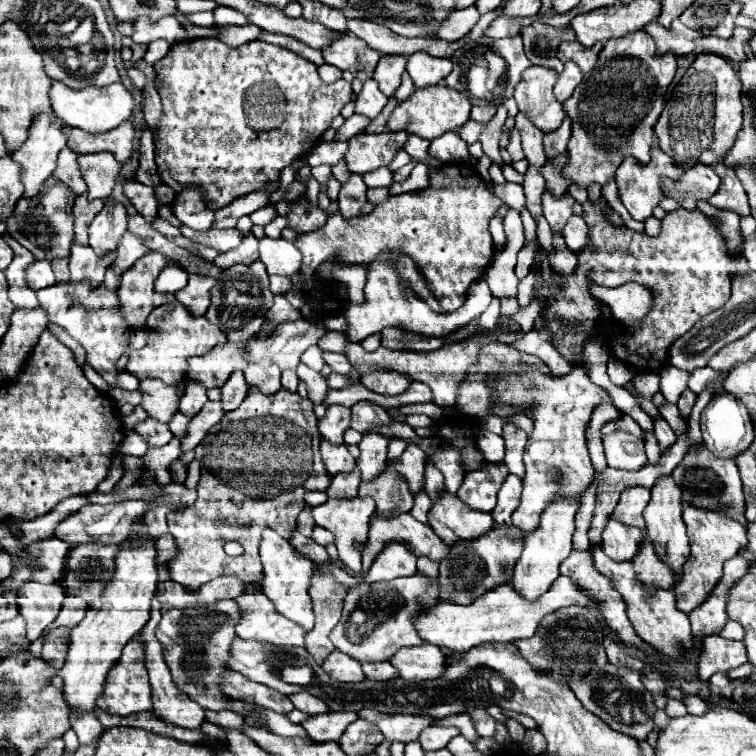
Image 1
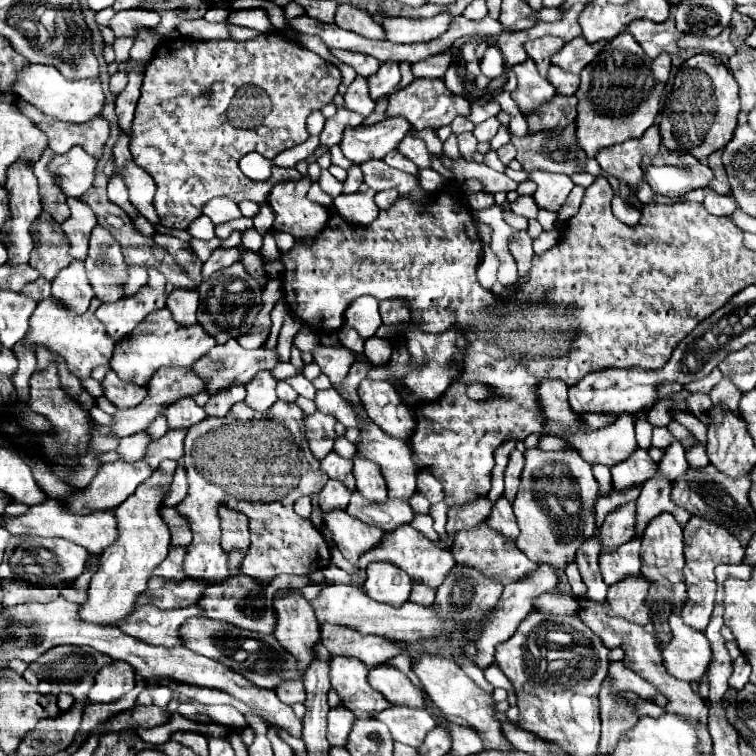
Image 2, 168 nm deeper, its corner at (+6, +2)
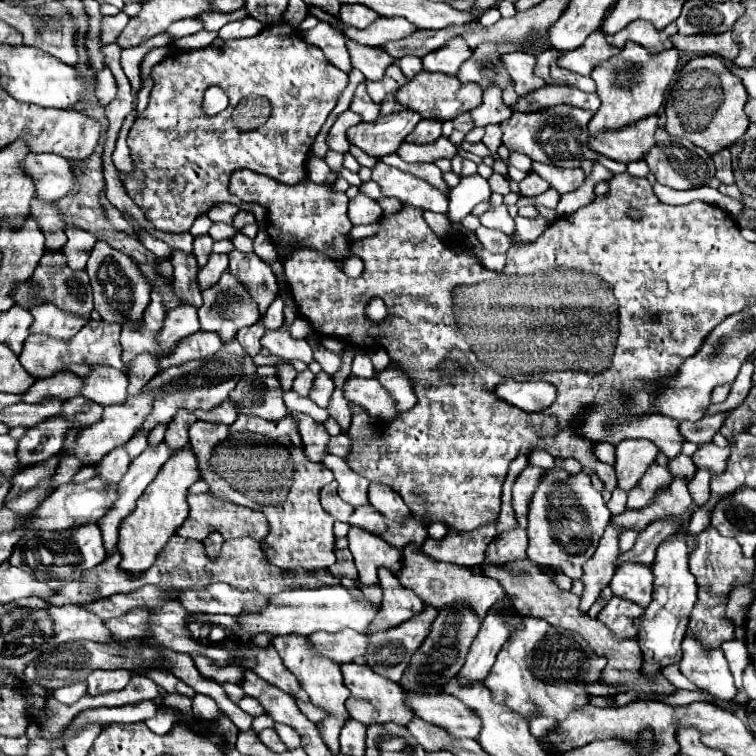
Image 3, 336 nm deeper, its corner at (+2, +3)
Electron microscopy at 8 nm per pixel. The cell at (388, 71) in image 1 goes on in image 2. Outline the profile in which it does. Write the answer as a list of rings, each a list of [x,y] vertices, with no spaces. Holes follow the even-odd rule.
[[[383,62],[377,70],[375,76],[369,76],[369,90],[373,100],[379,100],[383,96],[389,96],[391,92],[397,90],[401,76],[399,76],[399,64],[397,62]]]

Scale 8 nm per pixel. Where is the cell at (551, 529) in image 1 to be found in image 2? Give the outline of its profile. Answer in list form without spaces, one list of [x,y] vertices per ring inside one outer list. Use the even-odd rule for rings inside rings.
[[[537,562],[537,570],[529,572],[527,576],[511,582],[505,586],[501,600],[497,602],[497,616],[493,616],[493,620],[489,620],[489,624],[485,624],[485,628],[481,630],[481,640],[477,640],[477,658],[475,664],[479,668],[487,668],[493,660],[495,660],[495,646],[509,640],[509,636],[513,636],[513,632],[517,630],[517,626],[521,624],[521,620],[533,610],[533,600],[543,594],[543,592],[551,592],[559,582],[557,570],[545,562]]]

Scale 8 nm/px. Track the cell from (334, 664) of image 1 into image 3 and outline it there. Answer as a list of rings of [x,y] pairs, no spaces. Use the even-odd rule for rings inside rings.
[[[357,663],[341,665],[341,673],[345,677],[347,689],[351,691],[351,697],[347,699],[347,707],[349,707],[349,715],[353,719],[357,719],[365,725],[381,725],[381,723],[393,721],[393,723],[403,725],[403,727],[407,727],[413,721],[415,713],[407,705],[407,695],[397,683],[393,683],[393,681],[377,675],[375,671],[369,671],[369,667],[357,665]]]

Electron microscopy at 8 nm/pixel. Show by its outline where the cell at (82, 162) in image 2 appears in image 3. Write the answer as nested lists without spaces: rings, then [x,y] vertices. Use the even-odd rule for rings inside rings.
[[[29,153],[21,167],[25,167],[23,171],[35,181],[35,197],[45,203],[61,199],[75,185],[71,175],[71,161],[53,153]]]

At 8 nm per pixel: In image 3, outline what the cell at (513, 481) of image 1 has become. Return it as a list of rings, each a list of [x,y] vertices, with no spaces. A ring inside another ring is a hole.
[[[515,529],[503,533],[489,543],[485,551],[485,563],[489,565],[507,565],[517,559],[525,559],[527,551],[527,533],[523,529]]]

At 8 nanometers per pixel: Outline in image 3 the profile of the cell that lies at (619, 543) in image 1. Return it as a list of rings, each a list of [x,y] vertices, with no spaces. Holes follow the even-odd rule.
[[[623,563],[617,567],[611,585],[613,593],[621,599],[629,599],[639,607],[647,607],[651,603],[653,593],[653,573],[647,565],[641,563]]]

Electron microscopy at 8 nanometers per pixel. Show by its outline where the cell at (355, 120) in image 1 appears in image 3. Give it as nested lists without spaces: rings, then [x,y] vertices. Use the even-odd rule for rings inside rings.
[[[351,109],[345,111],[345,115],[341,115],[341,117],[335,121],[335,125],[331,127],[331,133],[329,133],[329,139],[327,139],[329,149],[345,155],[345,153],[349,151],[349,141],[347,141],[347,135],[345,135],[345,133],[347,133],[347,129],[349,129],[351,125],[357,125],[357,123],[361,123],[361,117],[359,117],[357,113],[353,113]]]

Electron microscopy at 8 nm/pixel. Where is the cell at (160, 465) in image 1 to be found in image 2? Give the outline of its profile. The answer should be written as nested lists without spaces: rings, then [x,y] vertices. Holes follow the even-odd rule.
[[[145,460],[137,462],[109,462],[103,464],[91,484],[71,496],[67,502],[75,512],[93,512],[101,508],[115,508],[127,500],[137,486],[151,476],[151,466]]]

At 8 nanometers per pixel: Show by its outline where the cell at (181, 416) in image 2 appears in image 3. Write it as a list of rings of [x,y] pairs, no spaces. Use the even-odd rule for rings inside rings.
[[[179,411],[173,417],[173,423],[167,425],[165,443],[171,449],[183,449],[183,447],[187,447],[189,445],[189,427],[195,421],[197,421],[197,417],[191,411]]]

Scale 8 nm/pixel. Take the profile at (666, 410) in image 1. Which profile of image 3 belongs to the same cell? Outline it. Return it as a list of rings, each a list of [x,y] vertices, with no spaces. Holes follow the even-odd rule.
[[[697,471],[693,483],[689,483],[689,493],[691,493],[693,505],[701,507],[701,505],[707,503],[707,499],[709,499],[709,479],[711,479],[711,475],[707,471]]]

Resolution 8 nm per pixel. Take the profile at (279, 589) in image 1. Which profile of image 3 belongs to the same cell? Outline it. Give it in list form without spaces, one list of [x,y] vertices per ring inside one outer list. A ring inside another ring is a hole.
[[[287,635],[287,637],[281,637],[281,639],[273,639],[273,647],[277,649],[279,657],[283,659],[285,667],[297,677],[301,689],[307,691],[311,703],[315,707],[321,707],[325,709],[325,717],[317,723],[317,729],[319,729],[319,735],[321,739],[325,741],[325,745],[329,747],[329,751],[333,755],[339,753],[339,731],[343,729],[345,721],[349,719],[349,711],[345,707],[345,701],[349,697],[349,689],[343,685],[343,675],[341,675],[341,667],[337,663],[333,663],[331,659],[325,659],[325,657],[319,657],[319,655],[313,655],[313,651],[309,651],[309,641],[307,637],[301,637],[301,635]]]

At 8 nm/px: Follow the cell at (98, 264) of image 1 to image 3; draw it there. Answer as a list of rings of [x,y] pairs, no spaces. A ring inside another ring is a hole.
[[[33,307],[33,325],[29,327],[31,333],[37,335],[49,335],[59,341],[69,341],[89,319],[79,319],[75,315],[69,315],[65,311],[59,311],[57,307]]]

